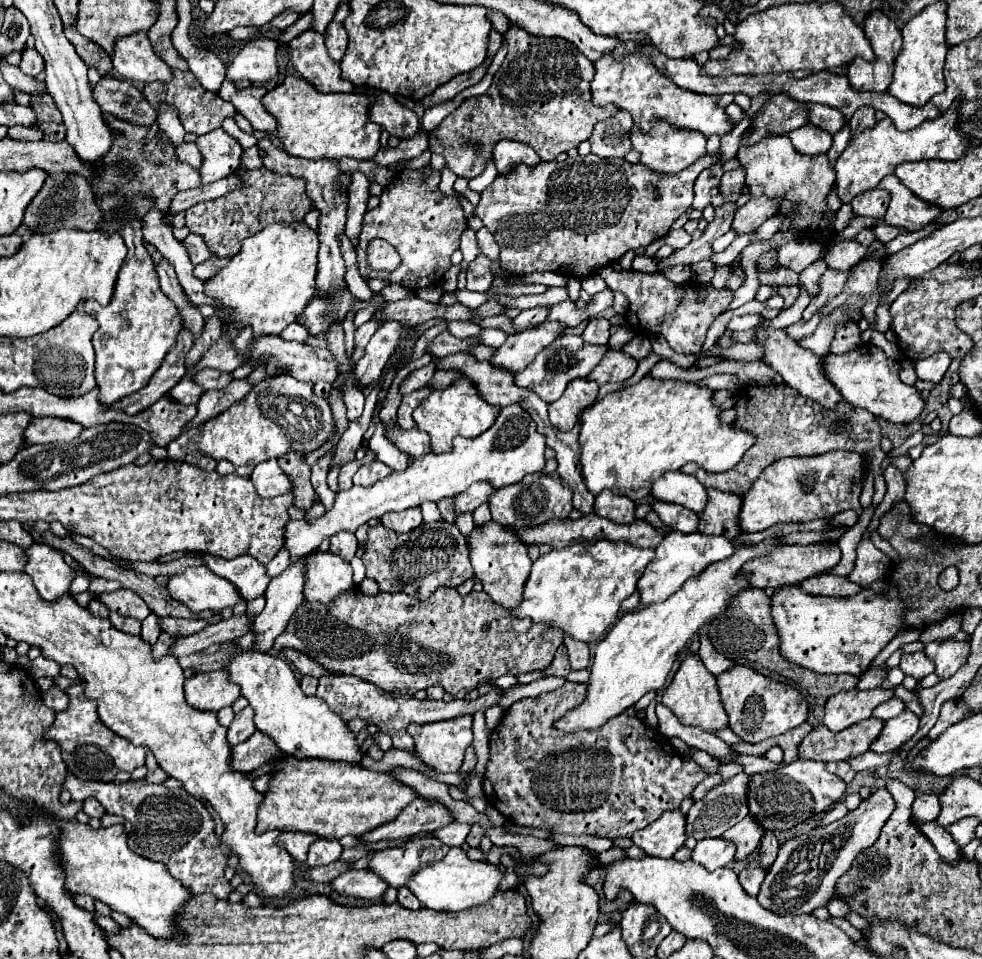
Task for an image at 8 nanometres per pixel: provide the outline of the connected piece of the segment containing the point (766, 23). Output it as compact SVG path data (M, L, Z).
M838 2L826 4L782 4L768 8L764 12L750 14L744 22L736 26L734 38L744 42L742 52L734 52L724 60L708 60L702 66L702 74L712 78L728 78L732 74L740 76L764 76L768 72L796 72L796 70L834 70L850 64L856 58L874 60L870 40L864 36L862 28L846 16Z

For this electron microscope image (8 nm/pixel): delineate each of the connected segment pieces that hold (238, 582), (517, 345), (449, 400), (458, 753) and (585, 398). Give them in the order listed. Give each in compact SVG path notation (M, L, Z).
M204 554L202 560L214 574L230 580L244 600L252 600L252 598L262 596L268 582L270 582L266 566L260 564L252 556L224 560L224 558L216 558L212 554Z
M546 320L536 328L512 334L496 350L496 354L492 356L492 364L508 368L512 372L520 372L534 360L536 352L542 352L542 348L552 344L556 336L564 336L564 330L564 324L556 324L556 320Z
M460 378L452 386L448 386L444 390L434 390L426 400L422 400L422 404L414 410L414 420L418 424L418 430L424 430L430 434L430 444L432 444L434 452L450 452L454 436L474 438L474 436L486 432L494 424L498 412L500 412L500 408L496 408L496 406L488 404L484 398L480 398L480 392L472 384L472 380Z
M458 716L434 724L410 724L416 754L424 764L440 772L456 772L464 762L464 752L472 744L472 716Z
M574 380L564 390L560 400L552 402L548 408L550 424L556 430L570 430L576 424L576 416L596 400L598 384L588 380Z

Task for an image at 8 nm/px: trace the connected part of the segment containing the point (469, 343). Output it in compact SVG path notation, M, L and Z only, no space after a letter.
M444 330L442 334L438 334L426 348L426 352L430 352L432 356L444 358L448 354L458 354L458 352L470 352L472 348L476 348L480 344L478 338L456 338L452 336L448 330Z

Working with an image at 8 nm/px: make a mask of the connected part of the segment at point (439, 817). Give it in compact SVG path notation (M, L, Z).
M418 796L412 804L408 804L400 812L400 816L396 820L392 820L390 824L384 824L384 826L364 834L362 840L380 842L380 840L408 838L408 836L418 834L418 832L434 832L434 830L444 828L444 826L448 826L452 822L454 822L454 818L452 818L450 810L442 802Z

